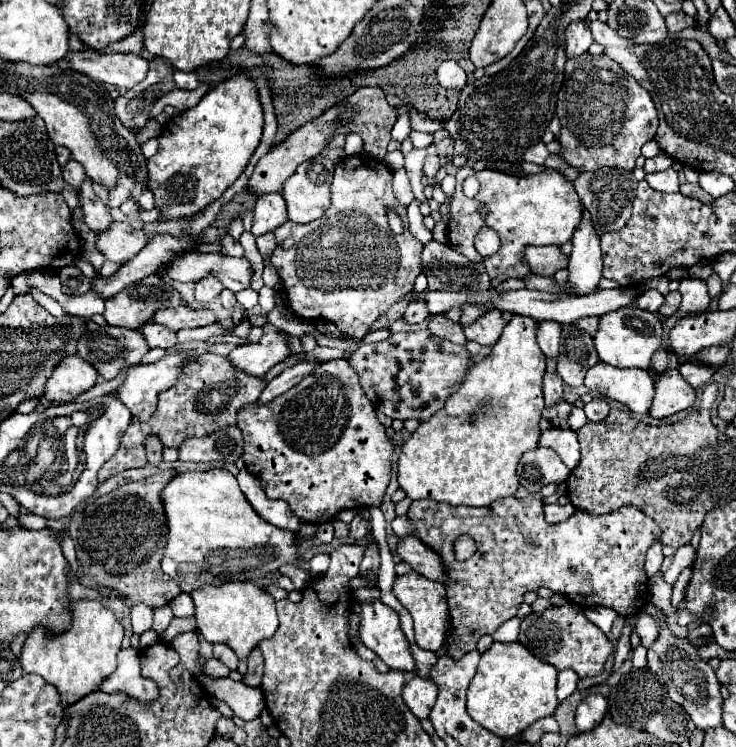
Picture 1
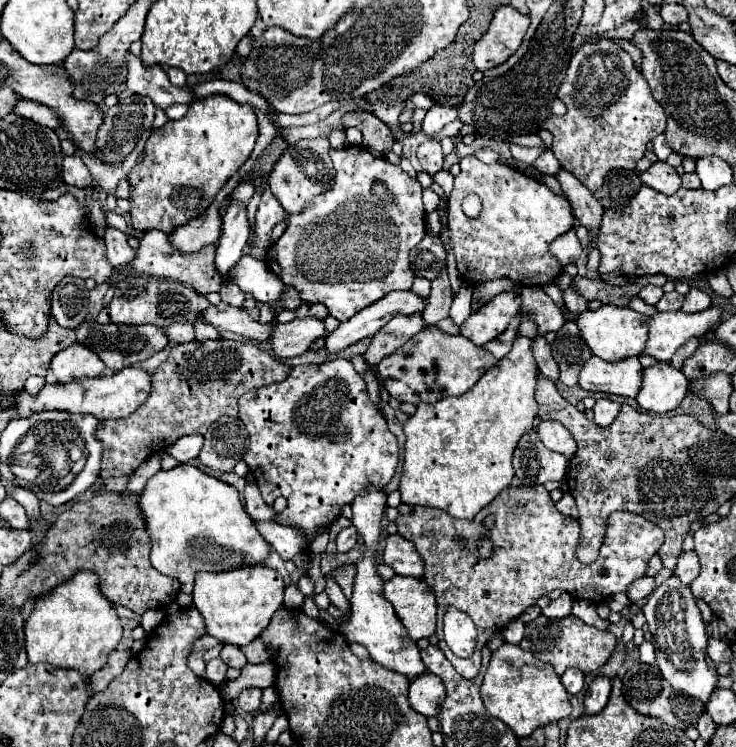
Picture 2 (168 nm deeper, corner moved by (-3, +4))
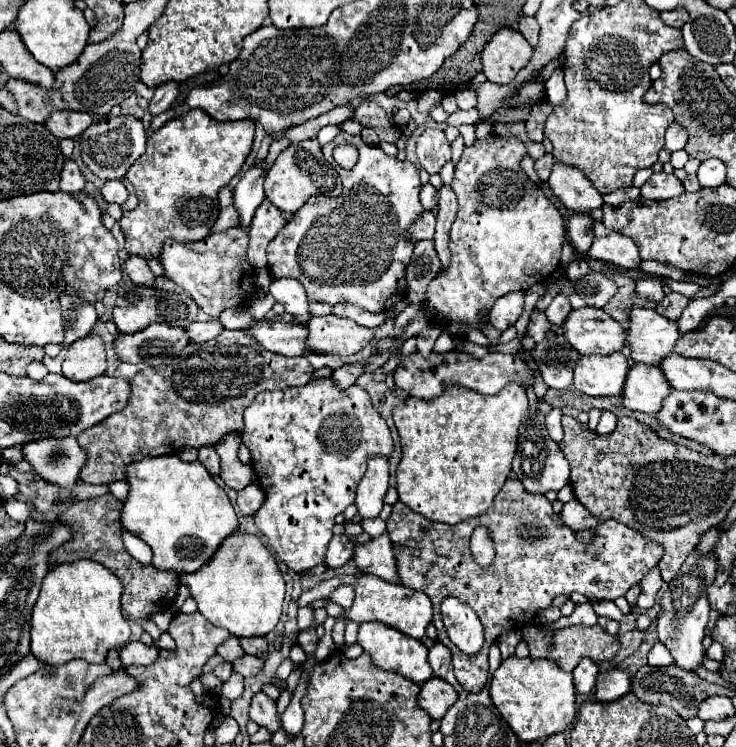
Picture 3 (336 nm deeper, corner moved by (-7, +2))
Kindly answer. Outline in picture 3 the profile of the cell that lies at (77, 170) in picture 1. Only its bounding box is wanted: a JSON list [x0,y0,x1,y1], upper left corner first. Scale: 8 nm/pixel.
[60,161,84,193]

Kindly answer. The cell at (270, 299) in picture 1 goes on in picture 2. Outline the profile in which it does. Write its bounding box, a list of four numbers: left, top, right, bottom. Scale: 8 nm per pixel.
[232,255,284,303]

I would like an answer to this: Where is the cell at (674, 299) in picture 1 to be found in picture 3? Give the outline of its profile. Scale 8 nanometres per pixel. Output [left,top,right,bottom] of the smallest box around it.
[656,293,690,321]

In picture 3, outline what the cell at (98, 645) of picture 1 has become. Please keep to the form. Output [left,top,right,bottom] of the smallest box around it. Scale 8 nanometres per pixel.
[30,559,130,665]

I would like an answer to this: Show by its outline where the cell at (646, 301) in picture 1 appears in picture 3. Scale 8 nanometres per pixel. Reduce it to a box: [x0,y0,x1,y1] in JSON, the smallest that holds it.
[636,279,664,303]

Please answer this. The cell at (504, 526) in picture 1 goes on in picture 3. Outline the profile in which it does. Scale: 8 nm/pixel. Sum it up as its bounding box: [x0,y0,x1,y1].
[386,479,662,693]

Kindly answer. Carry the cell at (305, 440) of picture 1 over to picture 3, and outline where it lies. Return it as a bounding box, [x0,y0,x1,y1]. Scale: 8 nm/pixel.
[242,377,392,573]

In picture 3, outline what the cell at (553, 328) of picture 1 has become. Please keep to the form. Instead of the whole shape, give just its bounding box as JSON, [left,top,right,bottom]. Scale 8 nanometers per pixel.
[546,293,570,325]

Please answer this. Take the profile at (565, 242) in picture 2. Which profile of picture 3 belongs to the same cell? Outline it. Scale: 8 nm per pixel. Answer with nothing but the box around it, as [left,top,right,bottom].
[568,213,594,253]

